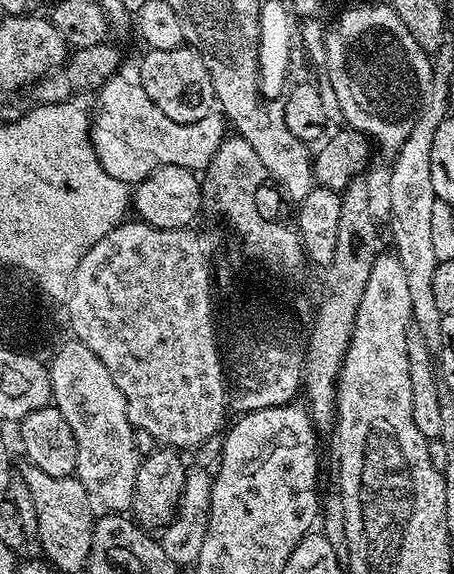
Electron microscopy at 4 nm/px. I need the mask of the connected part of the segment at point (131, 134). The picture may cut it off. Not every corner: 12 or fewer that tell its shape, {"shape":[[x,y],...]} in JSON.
{"shape":[[139,80],[99,86],[92,146],[129,187],[161,165],[203,171],[213,111],[174,123]]}

